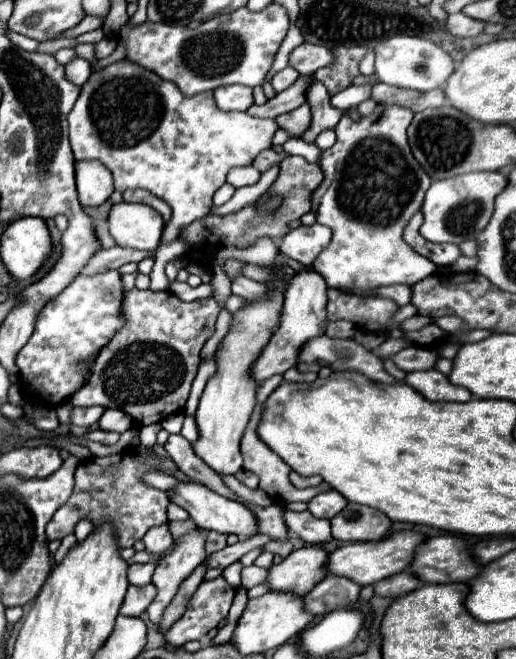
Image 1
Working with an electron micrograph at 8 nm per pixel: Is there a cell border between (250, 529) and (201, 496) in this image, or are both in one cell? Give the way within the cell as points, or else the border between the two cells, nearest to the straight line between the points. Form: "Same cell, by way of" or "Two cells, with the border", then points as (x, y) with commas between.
Same cell, by way of (247, 529), (217, 521)

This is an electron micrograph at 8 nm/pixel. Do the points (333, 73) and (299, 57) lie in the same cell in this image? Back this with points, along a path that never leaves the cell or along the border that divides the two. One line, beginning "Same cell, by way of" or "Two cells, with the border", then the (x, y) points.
Two cells, with the border (312, 77), (320, 68), (325, 68), (326, 66), (328, 66), (328, 64), (333, 63), (333, 52), (331, 51), (331, 49)

